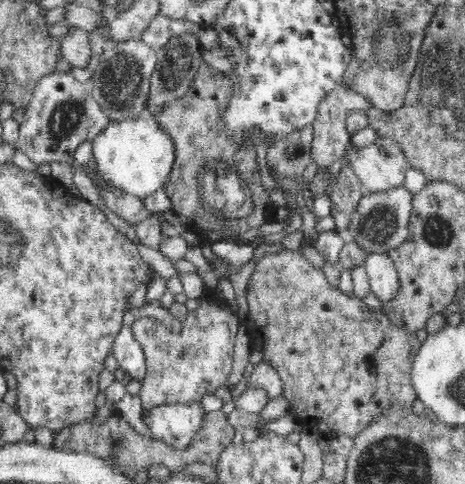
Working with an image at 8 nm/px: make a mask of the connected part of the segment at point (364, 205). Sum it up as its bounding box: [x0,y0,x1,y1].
[343,187,412,255]

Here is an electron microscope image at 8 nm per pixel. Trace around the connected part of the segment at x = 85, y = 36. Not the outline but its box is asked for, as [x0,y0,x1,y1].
[60,26,91,68]

